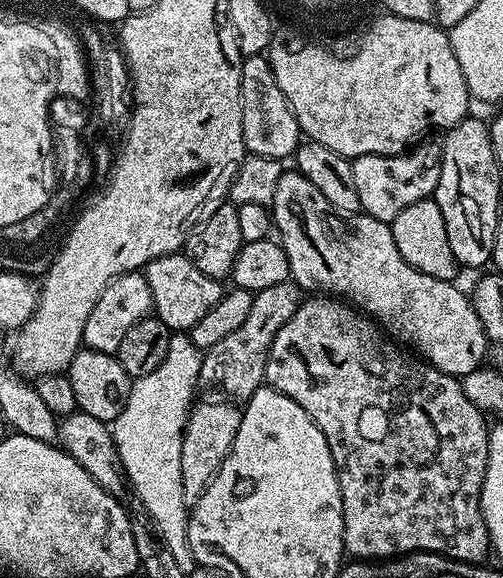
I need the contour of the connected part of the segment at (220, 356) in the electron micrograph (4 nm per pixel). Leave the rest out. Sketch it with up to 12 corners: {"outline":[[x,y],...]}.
{"outline":[[288,281],[205,348],[201,382],[231,400],[263,386],[276,333],[296,313]]}

